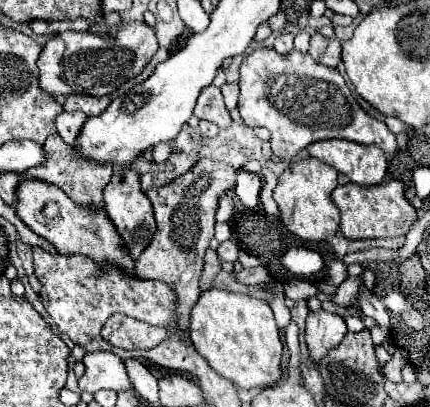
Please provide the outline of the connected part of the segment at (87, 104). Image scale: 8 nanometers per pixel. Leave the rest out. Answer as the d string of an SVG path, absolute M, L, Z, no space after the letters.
M81 94L79 96L67 96L65 104L63 104L63 110L67 110L67 112L81 110L87 116L97 116L97 114L105 112L105 108L109 106L109 102L111 102L109 96L101 96L101 98L81 96Z

